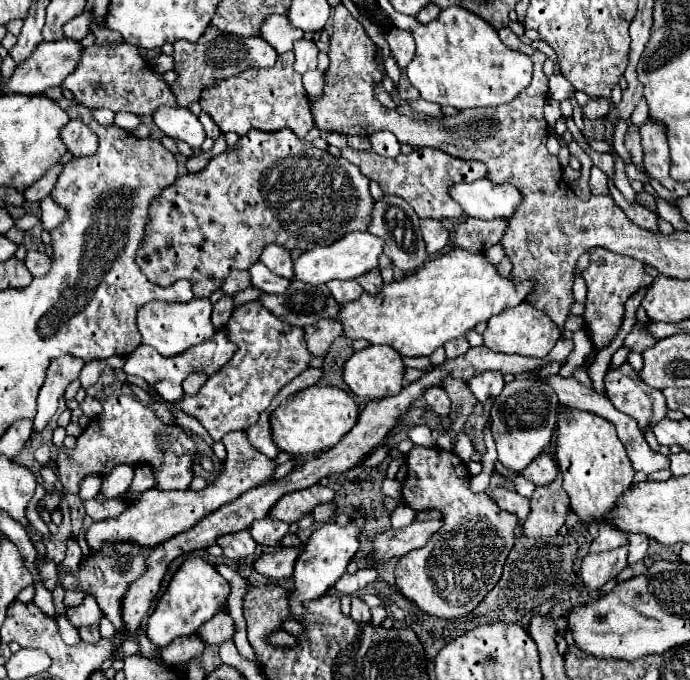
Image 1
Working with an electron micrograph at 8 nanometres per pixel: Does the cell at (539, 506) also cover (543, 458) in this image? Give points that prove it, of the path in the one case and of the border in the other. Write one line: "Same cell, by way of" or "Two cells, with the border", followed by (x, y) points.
Two cells, with the border (537, 486), (544, 486), (548, 483), (551, 483), (560, 474)

